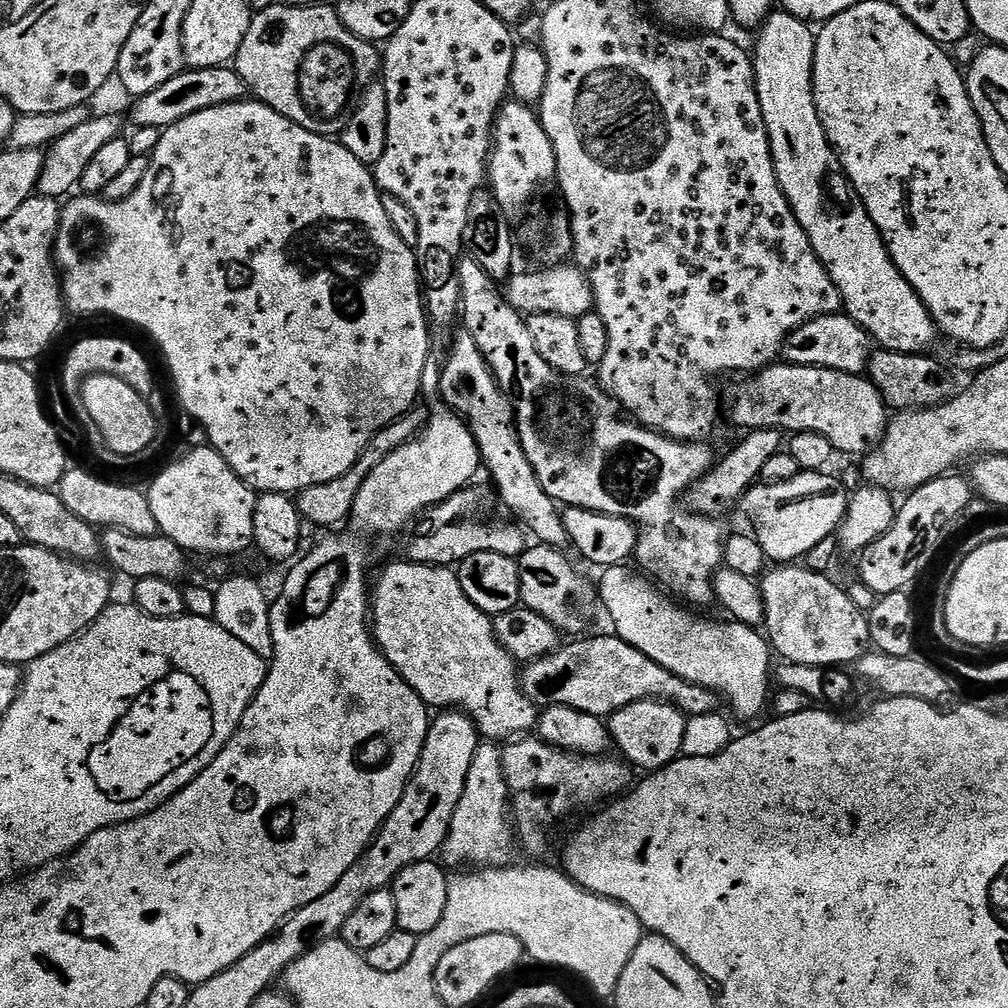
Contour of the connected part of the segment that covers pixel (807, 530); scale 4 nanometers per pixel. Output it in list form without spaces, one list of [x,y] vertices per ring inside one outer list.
[[[801,470],[797,476],[790,478],[790,482],[766,484],[757,482],[744,491],[738,505],[739,511],[744,511],[744,516],[753,524],[756,541],[762,546],[765,557],[769,561],[776,560],[779,556],[789,556],[789,561],[796,562],[799,556],[812,552],[828,535],[835,533],[844,520],[850,499],[849,489],[844,489],[844,484],[834,477],[828,476],[827,471],[806,472]]]

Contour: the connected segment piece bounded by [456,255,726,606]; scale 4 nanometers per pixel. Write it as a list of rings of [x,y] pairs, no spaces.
[[[465,255],[456,260],[456,277],[460,283],[463,327],[472,335],[478,350],[488,361],[488,368],[498,386],[512,401],[520,448],[530,466],[534,466],[534,474],[538,474],[542,490],[546,490],[557,505],[585,508],[631,520],[638,529],[635,563],[640,563],[645,568],[641,569],[661,589],[667,590],[685,605],[713,603],[716,600],[714,581],[724,562],[726,531],[720,525],[723,523],[710,516],[697,516],[695,512],[676,505],[676,492],[687,493],[700,477],[712,471],[714,455],[708,449],[709,445],[671,440],[660,432],[643,428],[621,415],[616,401],[599,383],[592,381],[591,384],[584,376],[564,376],[554,370],[554,366],[538,354],[538,346],[534,346],[534,338],[530,338],[527,319],[504,301],[497,285],[488,277],[486,270],[474,262],[474,258]]]

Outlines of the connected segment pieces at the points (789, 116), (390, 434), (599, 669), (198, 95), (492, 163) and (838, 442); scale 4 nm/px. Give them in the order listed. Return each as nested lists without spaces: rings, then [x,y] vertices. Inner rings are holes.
[[[774,10],[763,20],[758,31],[755,33],[755,36],[757,35],[756,52],[753,51],[751,53],[752,73],[756,75],[756,93],[758,94],[758,102],[762,106],[762,118],[764,119],[766,130],[768,131],[772,161],[774,162],[774,170],[776,171],[776,177],[780,183],[780,189],[784,192],[786,199],[788,199],[788,204],[792,207],[792,213],[798,218],[802,230],[810,238],[810,246],[814,250],[814,254],[820,259],[824,269],[830,274],[834,286],[838,286],[840,303],[848,317],[854,322],[858,322],[858,326],[862,326],[862,330],[866,330],[868,335],[872,337],[873,341],[875,341],[883,351],[910,352],[913,354],[927,353],[929,351],[928,347],[935,342],[936,336],[938,337],[936,323],[934,323],[932,316],[926,310],[922,298],[918,298],[918,294],[912,289],[910,282],[906,282],[906,278],[896,269],[896,264],[890,258],[888,248],[884,245],[884,239],[878,230],[878,226],[874,226],[870,214],[866,214],[866,206],[860,201],[854,189],[852,189],[852,183],[848,181],[848,176],[844,172],[842,165],[840,165],[840,159],[836,157],[836,152],[832,149],[832,143],[829,142],[826,130],[818,118],[818,110],[816,109],[814,94],[812,93],[812,67],[814,66],[814,54],[816,53],[817,33],[815,31],[811,32],[808,28],[811,27],[796,16],[791,16],[791,14],[783,10]]]
[[[413,410],[408,415],[394,421],[394,423],[386,425],[378,434],[374,434],[374,438],[370,438],[370,442],[364,453],[358,458],[358,462],[354,462],[354,466],[350,466],[350,470],[346,470],[346,474],[342,474],[342,478],[334,478],[334,482],[310,486],[299,492],[295,497],[295,502],[301,516],[320,530],[323,530],[323,528],[328,528],[324,530],[335,529],[340,526],[335,526],[335,524],[340,524],[343,520],[345,523],[351,517],[354,498],[358,494],[362,482],[366,482],[370,470],[374,470],[374,466],[378,466],[378,462],[382,462],[382,458],[386,458],[391,452],[398,450],[398,446],[402,446],[407,440],[411,440],[420,431],[422,416],[420,420],[418,413],[419,411]]]
[[[615,634],[592,635],[573,639],[568,642],[572,644],[565,643],[549,656],[523,665],[520,689],[524,691],[524,697],[537,706],[561,704],[601,718],[643,700],[665,700],[685,717],[717,711],[718,697],[715,692],[670,674],[670,670],[658,666],[658,662],[646,658],[642,650],[630,646]]]
[[[235,67],[188,68],[170,78],[170,82],[162,82],[158,90],[150,90],[150,94],[139,97],[131,105],[130,115],[136,128],[156,127],[163,130],[174,122],[182,122],[182,118],[190,118],[190,114],[198,114],[198,110],[233,104],[236,100],[245,99],[245,96],[244,83]]]
[[[515,102],[501,104],[500,112],[496,115],[492,150],[488,157],[486,180],[490,185],[491,195],[496,197],[509,218],[516,218],[524,207],[527,209],[533,203],[531,200],[535,198],[536,191],[543,184],[551,185],[555,179],[554,146],[540,124],[539,115],[526,104]]]
[[[787,362],[769,364],[767,368],[755,373],[740,388],[740,393],[732,400],[732,420],[743,430],[774,428],[788,434],[813,432],[830,438],[837,453],[845,452],[848,456],[864,458],[879,448],[884,433],[888,430],[890,409],[884,403],[882,394],[868,379],[867,375],[855,376],[842,374],[838,370],[826,370],[814,366],[798,366]]]

